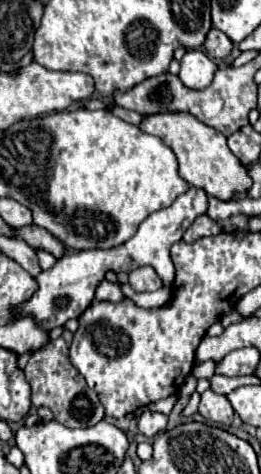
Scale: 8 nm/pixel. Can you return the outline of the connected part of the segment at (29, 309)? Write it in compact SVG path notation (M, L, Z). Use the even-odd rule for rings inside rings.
M188 189L170 207L156 211L148 219L144 219L142 225L138 227L136 235L132 239L128 239L124 245L108 249L108 251L104 251L104 249L88 249L88 251L72 251L72 253L66 251L66 255L60 257L52 269L40 271L36 275L38 291L30 299L16 305L16 317L32 315L36 325L44 331L62 327L68 319L76 319L80 315L80 311L84 311L84 307L88 307L88 303L94 299L94 289L96 289L98 281L104 279L106 271L128 273L128 271L132 271L132 267L152 265L156 269L156 273L160 275L160 279L164 281L164 285L170 287L172 279L174 279L170 247L172 247L172 243L180 241L182 235L186 233L186 229L200 215L206 215L206 211L208 211L208 195L202 189Z

